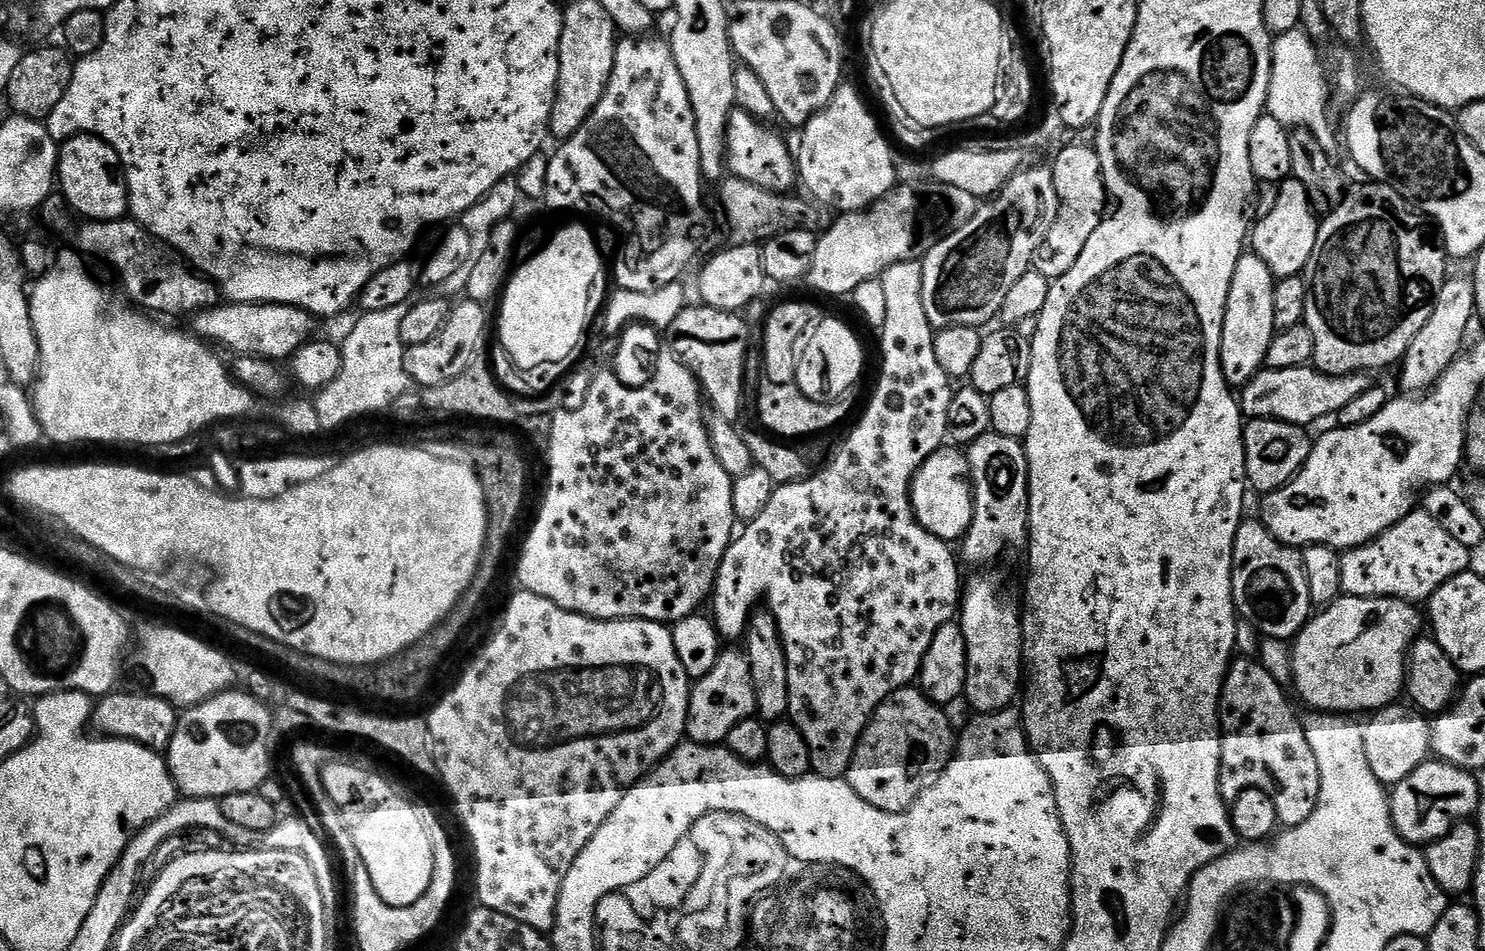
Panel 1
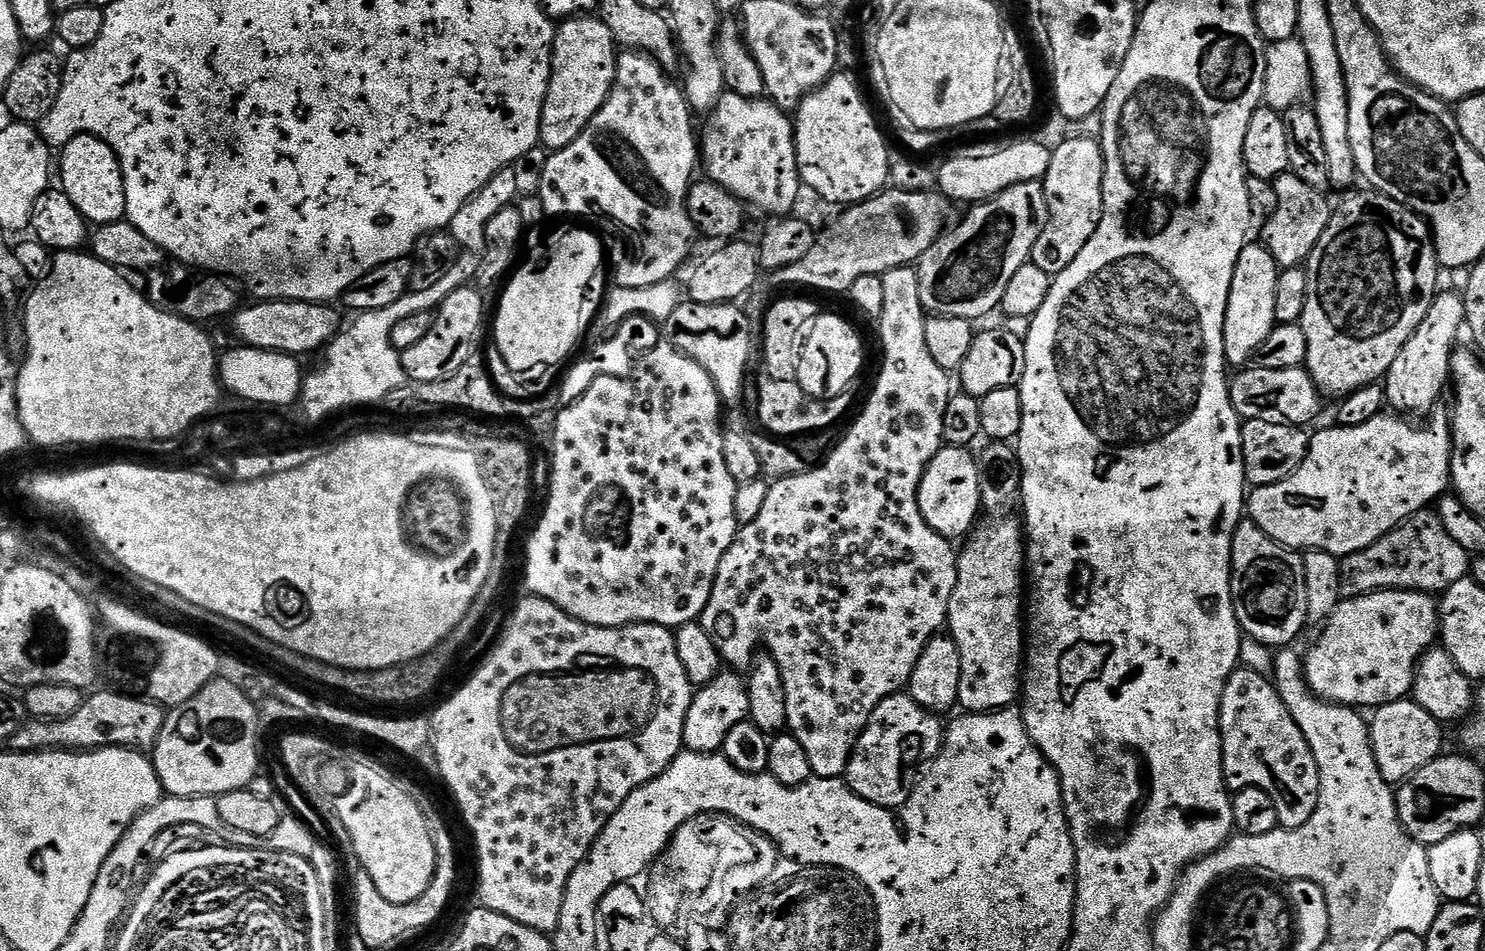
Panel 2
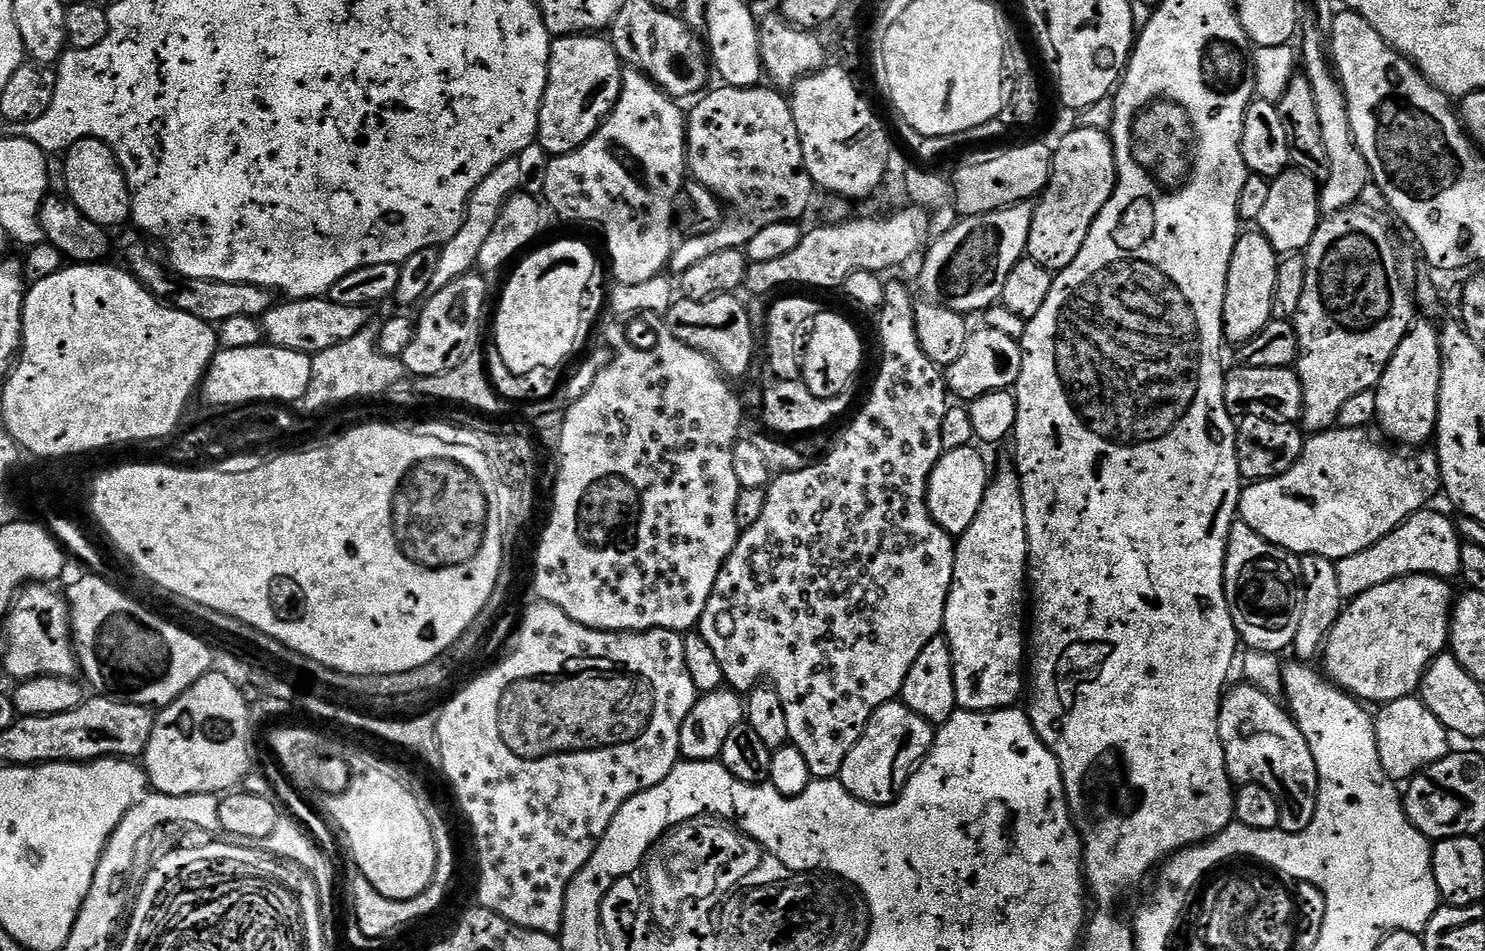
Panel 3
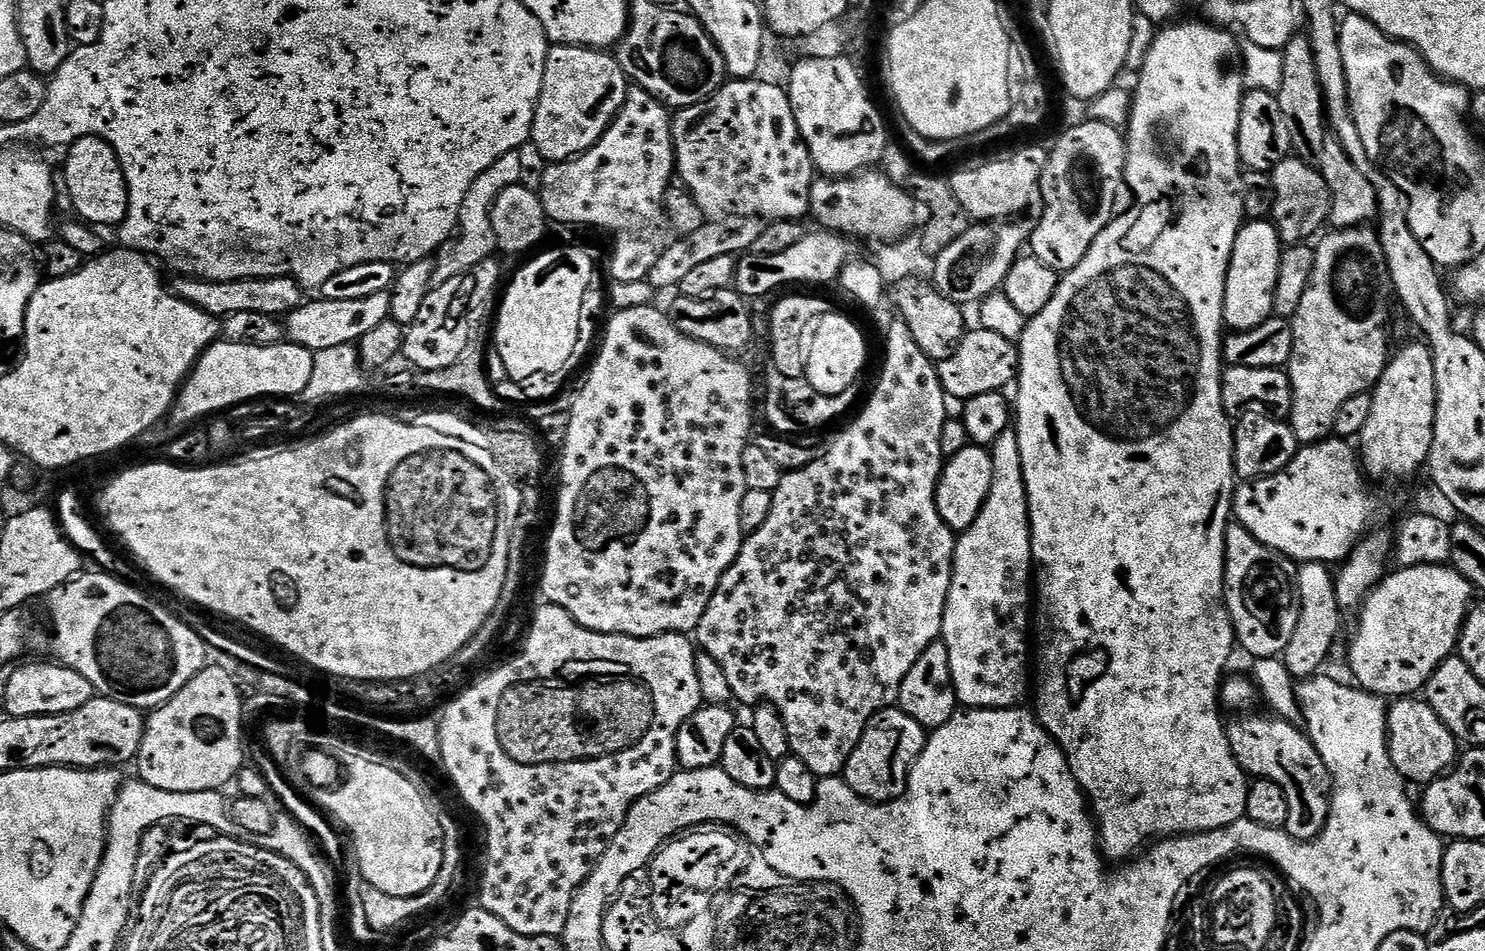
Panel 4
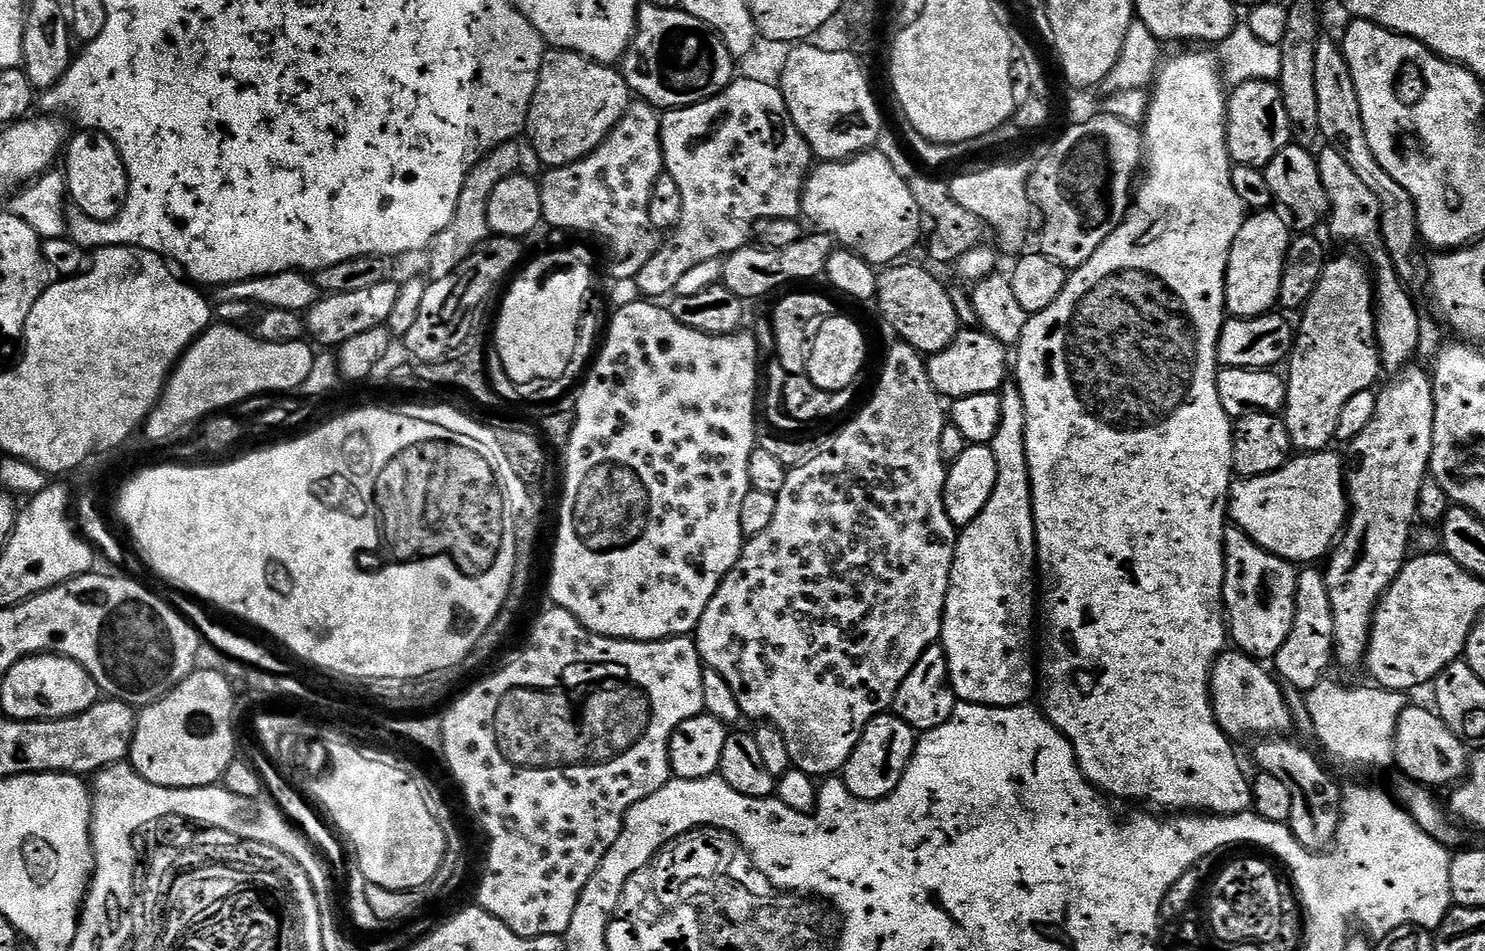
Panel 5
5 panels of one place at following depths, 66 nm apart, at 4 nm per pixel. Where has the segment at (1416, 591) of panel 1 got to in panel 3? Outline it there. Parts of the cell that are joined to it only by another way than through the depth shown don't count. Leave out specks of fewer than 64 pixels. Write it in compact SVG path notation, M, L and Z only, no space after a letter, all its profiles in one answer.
M1432 511L1415 512L1374 546L1350 558L1335 561L1338 570L1338 590L1342 590L1345 601L1351 602L1366 590L1398 578L1407 576L1453 578L1452 576L1461 575L1462 537L1457 531L1457 525L1453 518L1451 520L1440 512Z

